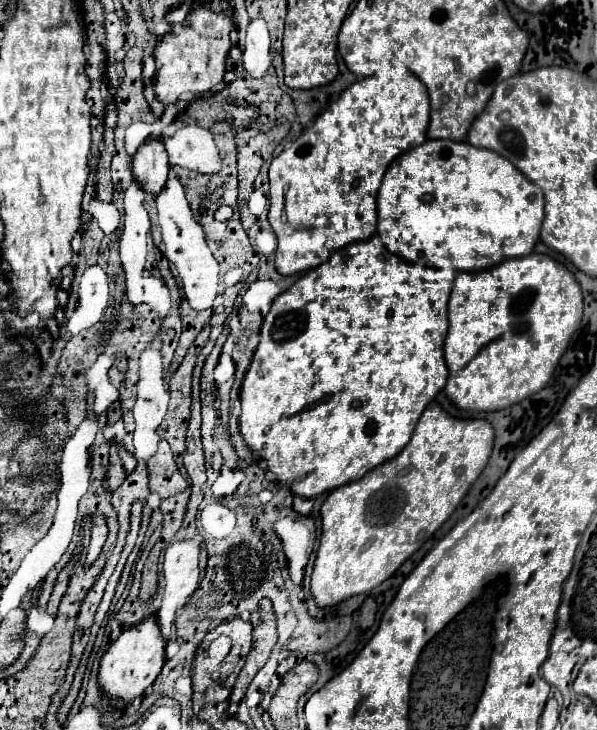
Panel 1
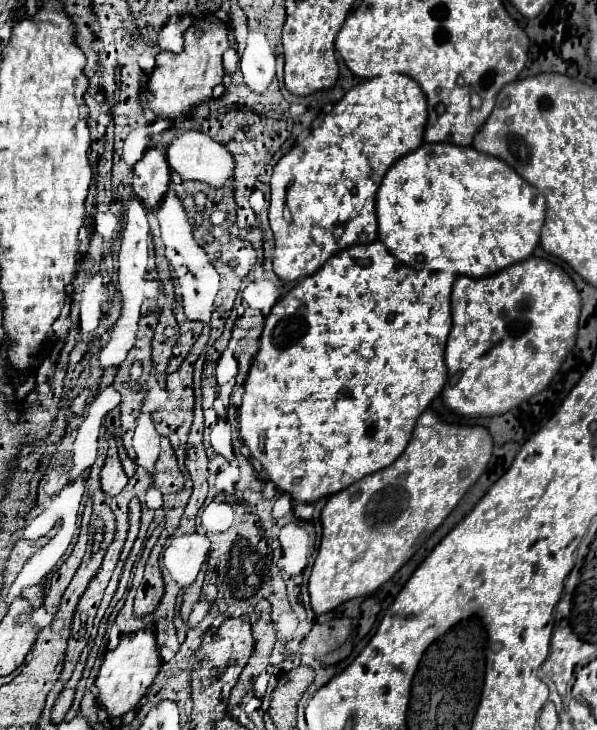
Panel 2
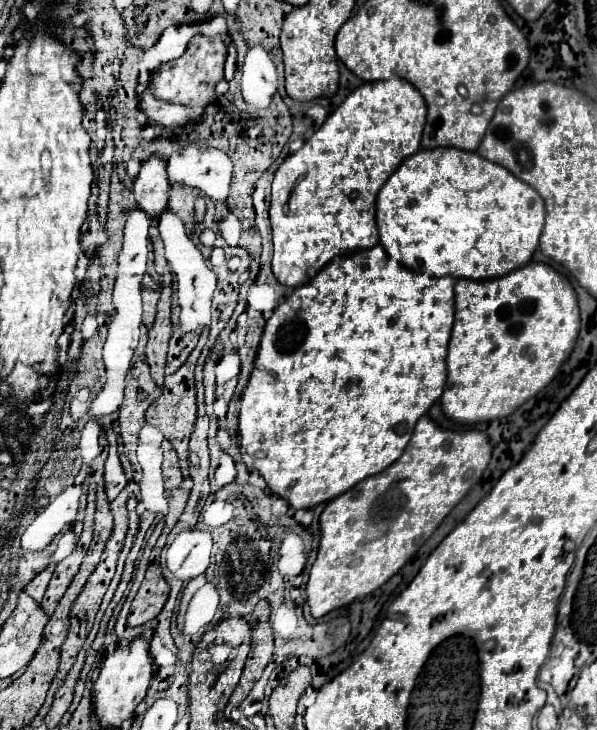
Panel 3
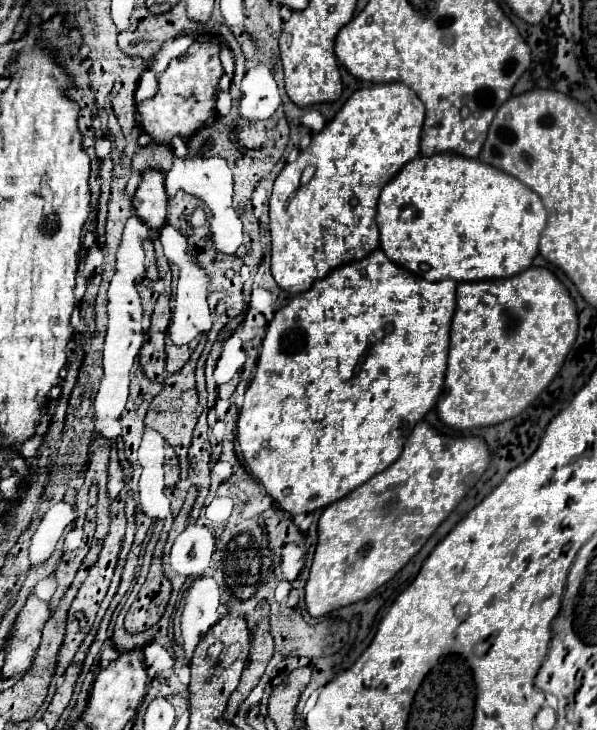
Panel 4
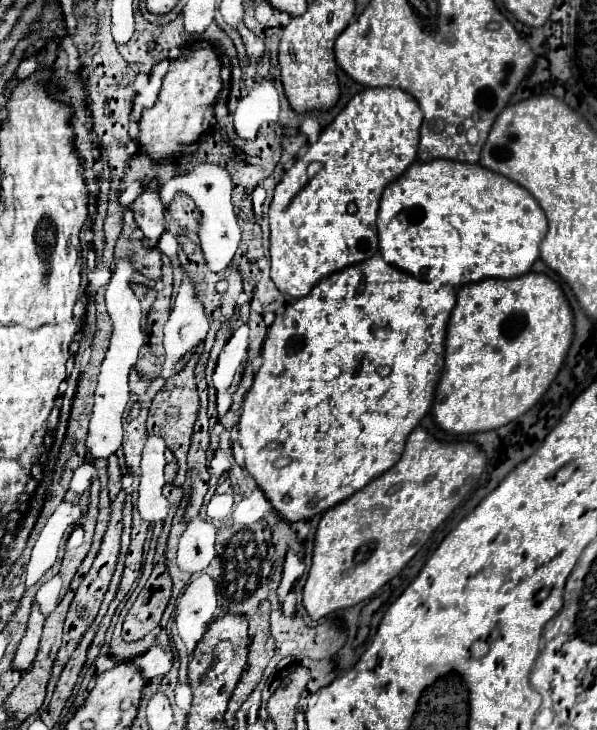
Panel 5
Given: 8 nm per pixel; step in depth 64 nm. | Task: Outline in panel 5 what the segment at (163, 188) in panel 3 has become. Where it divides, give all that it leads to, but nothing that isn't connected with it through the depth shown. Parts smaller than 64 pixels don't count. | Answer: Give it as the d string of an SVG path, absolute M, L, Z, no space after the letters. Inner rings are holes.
M150 180L142 188L142 194L132 204L132 212L138 228L144 232L144 238L150 242L148 246L156 246L164 232L164 204L160 200L158 180Z

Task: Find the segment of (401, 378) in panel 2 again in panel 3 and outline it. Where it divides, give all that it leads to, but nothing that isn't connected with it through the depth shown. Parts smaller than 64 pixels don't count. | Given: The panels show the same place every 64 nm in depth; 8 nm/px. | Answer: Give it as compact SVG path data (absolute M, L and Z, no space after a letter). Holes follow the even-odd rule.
M376 244L374 248L358 250L348 256L340 256L332 260L328 266L324 266L318 272L318 276L310 284L298 286L294 294L274 310L274 314L266 322L260 350L254 362L254 370L242 394L238 432L240 432L240 446L254 460L254 468L264 476L268 488L274 494L288 500L288 504L294 510L314 508L320 502L328 502L340 496L344 490L352 488L356 482L364 480L366 476L386 470L404 452L406 444L410 442L414 424L440 398L446 386L446 346L454 322L454 284L456 280L452 276L430 278L400 266L384 252L380 244Z

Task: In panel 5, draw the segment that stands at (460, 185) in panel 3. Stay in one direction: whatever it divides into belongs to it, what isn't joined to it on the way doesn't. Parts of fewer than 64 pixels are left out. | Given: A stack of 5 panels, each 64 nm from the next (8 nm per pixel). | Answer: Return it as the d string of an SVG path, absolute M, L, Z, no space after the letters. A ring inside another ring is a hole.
M436 158L430 162L420 162L416 160L414 164L410 164L406 168L404 174L400 174L394 182L390 182L384 188L382 200L380 200L380 210L378 210L378 238L380 238L380 254L384 256L384 260L388 260L388 264L416 276L418 280L436 280L440 284L452 284L452 286L464 286L464 284L472 284L472 282L480 282L486 278L516 278L526 274L534 260L538 258L538 246L542 242L542 238L546 236L546 214L540 208L538 200L534 200L534 196L530 196L528 190L524 190L520 184L512 182L510 178L492 172L488 168L482 168L480 164L466 164L466 162L458 162L458 160L446 160L446 158Z

